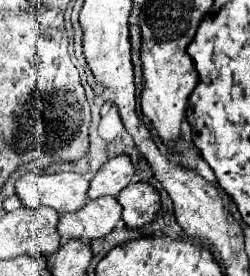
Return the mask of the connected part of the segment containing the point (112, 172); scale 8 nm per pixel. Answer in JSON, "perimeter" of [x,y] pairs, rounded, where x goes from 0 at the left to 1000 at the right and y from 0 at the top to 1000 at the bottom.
{"perimeter":[[[508,558],[460,565],[436,587],[404,601],[404,616],[380,630],[356,674],[356,717],[396,710],[468,710],[540,638],[540,601],[524,594],[524,572]]]}

